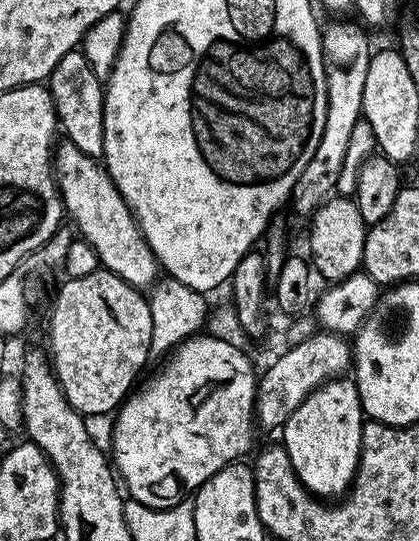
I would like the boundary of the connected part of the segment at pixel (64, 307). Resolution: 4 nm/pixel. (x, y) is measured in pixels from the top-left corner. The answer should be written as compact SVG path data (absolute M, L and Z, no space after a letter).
M96 270L86 277L66 279L49 312L49 348L53 373L69 405L86 418L105 416L121 407L138 383L141 367L151 360L151 310L148 299L113 272Z

